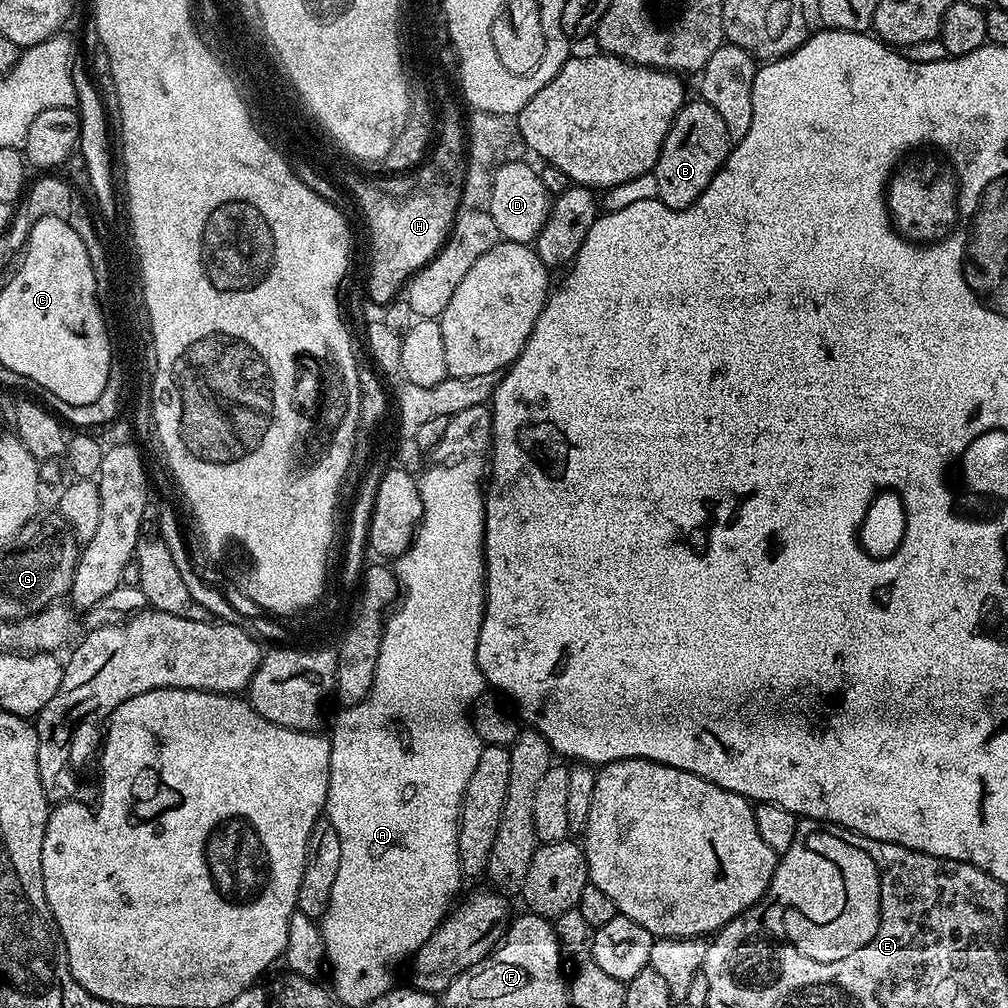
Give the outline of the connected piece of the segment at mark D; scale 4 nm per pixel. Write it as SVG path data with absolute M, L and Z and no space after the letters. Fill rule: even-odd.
M511 158L492 172L486 204L488 216L494 218L494 226L498 226L501 241L531 245L548 220L550 193L542 186L542 178L535 167L532 169L517 158Z

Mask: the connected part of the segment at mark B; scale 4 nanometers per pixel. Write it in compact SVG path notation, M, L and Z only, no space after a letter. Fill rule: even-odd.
M699 98L689 99L678 110L675 120L660 147L654 174L658 178L656 199L668 208L688 208L710 186L714 174L726 162L730 141L726 134L726 122L710 102Z

